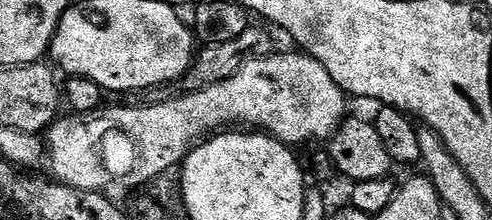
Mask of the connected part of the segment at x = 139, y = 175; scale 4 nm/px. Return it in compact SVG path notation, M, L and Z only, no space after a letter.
M274 52L266 58L253 58L250 62L241 63L241 67L235 71L232 76L222 82L211 82L201 87L200 90L185 92L182 98L179 96L166 97L164 100L158 100L154 106L109 106L98 108L84 118L81 116L72 116L73 118L58 117L47 130L48 145L51 147L51 158L53 154L53 170L58 174L60 181L66 186L72 186L74 190L96 190L98 192L108 191L108 186L145 186L148 182L156 180L160 174L165 174L169 169L180 167L181 163L189 155L189 151L194 146L205 141L206 138L218 133L228 131L230 128L252 128L257 132L264 132L277 138L290 148L297 148L300 142L309 142L312 138L322 138L328 140L337 132L338 126L345 121L347 111L345 111L345 101L347 95L341 89L339 84L335 84L335 80L331 80L331 76L327 72L327 68L323 68L323 64L319 64L315 59L309 57L304 52L296 52L297 54L281 54Z

